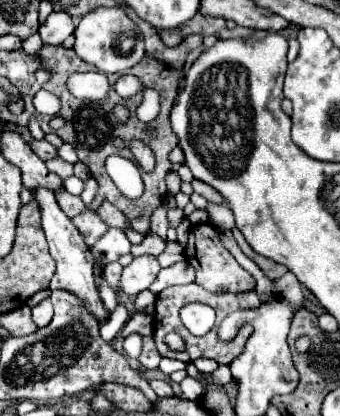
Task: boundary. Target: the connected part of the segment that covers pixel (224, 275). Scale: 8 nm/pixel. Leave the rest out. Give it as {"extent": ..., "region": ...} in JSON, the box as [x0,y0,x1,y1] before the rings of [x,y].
{"extent":[186,223,256,293],"region":[[[200,223],[194,225],[194,229],[190,231],[190,239],[188,239],[188,249],[186,249],[186,259],[190,265],[194,265],[196,269],[196,283],[202,285],[208,291],[218,291],[220,287],[226,287],[230,293],[234,291],[250,291],[256,287],[254,277],[242,269],[238,265],[238,261],[230,255],[230,251],[222,245],[220,241],[220,231],[210,225],[210,223]]]}

